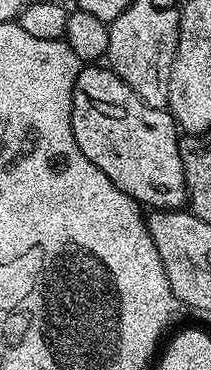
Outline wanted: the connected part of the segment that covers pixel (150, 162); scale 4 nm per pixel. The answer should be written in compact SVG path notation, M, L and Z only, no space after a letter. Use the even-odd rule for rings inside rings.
M80 67L79 77L71 95L71 125L73 126L73 138L77 138L77 146L81 146L81 154L85 154L85 158L89 158L89 162L93 162L93 166L97 166L97 170L101 170L101 174L105 174L105 178L109 178L109 182L113 182L113 186L117 186L122 192L132 196L136 204L140 206L146 206L148 204L148 209L151 210L168 210L182 209L188 203L186 178L183 173L181 154L179 153L181 132L175 123L175 117L171 115L170 111L162 108L154 108L145 102L141 102L141 98L137 98L137 94L133 94L133 90L129 90L127 83L120 76L115 75L110 67Z

